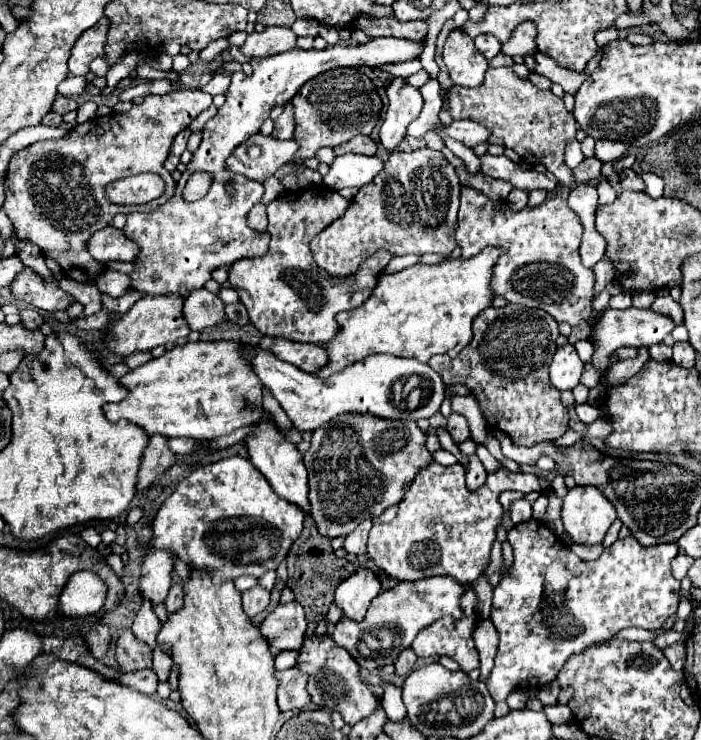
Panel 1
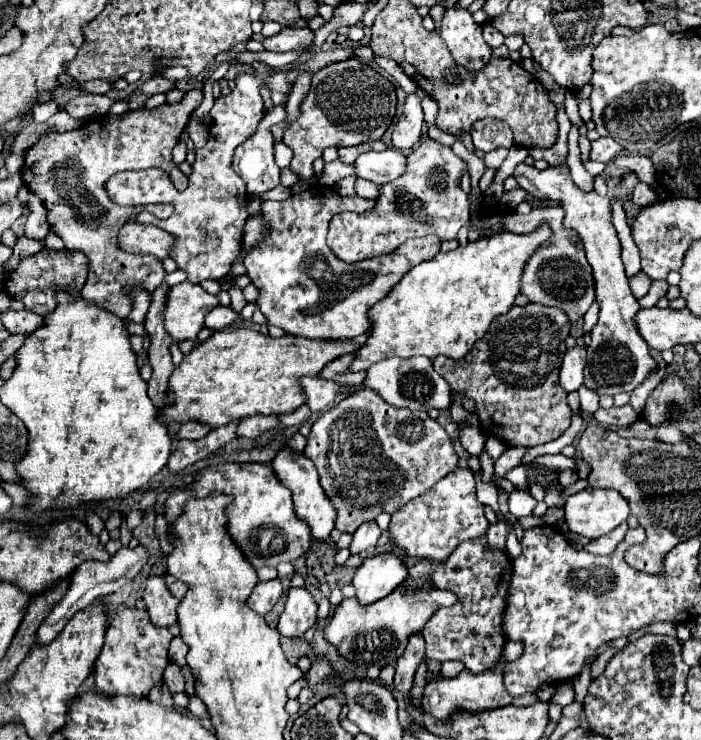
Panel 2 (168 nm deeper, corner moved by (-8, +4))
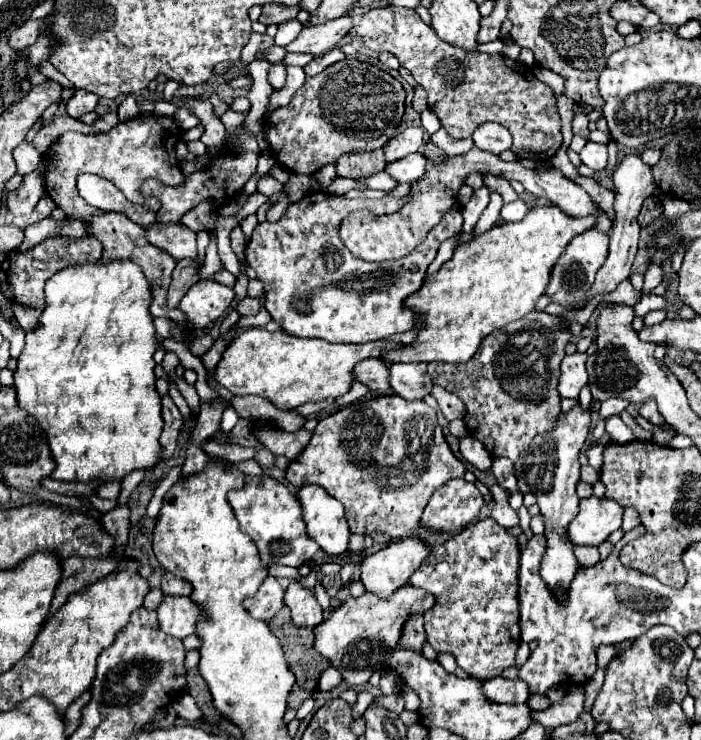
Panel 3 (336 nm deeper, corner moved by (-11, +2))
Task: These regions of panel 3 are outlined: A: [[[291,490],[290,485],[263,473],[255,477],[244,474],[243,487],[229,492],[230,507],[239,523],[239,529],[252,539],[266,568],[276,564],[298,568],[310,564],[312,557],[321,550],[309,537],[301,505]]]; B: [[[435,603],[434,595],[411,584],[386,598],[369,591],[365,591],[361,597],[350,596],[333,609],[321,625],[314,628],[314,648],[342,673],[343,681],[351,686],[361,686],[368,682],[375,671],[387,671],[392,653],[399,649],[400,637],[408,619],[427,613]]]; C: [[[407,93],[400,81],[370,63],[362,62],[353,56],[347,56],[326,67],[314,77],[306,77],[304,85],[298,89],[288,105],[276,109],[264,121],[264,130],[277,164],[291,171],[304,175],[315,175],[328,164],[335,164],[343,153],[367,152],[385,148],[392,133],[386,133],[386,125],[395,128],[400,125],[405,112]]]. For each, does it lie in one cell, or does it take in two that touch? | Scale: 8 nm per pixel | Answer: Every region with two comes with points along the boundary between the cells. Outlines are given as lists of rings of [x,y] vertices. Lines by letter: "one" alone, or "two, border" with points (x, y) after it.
A: one
B: one
C: one

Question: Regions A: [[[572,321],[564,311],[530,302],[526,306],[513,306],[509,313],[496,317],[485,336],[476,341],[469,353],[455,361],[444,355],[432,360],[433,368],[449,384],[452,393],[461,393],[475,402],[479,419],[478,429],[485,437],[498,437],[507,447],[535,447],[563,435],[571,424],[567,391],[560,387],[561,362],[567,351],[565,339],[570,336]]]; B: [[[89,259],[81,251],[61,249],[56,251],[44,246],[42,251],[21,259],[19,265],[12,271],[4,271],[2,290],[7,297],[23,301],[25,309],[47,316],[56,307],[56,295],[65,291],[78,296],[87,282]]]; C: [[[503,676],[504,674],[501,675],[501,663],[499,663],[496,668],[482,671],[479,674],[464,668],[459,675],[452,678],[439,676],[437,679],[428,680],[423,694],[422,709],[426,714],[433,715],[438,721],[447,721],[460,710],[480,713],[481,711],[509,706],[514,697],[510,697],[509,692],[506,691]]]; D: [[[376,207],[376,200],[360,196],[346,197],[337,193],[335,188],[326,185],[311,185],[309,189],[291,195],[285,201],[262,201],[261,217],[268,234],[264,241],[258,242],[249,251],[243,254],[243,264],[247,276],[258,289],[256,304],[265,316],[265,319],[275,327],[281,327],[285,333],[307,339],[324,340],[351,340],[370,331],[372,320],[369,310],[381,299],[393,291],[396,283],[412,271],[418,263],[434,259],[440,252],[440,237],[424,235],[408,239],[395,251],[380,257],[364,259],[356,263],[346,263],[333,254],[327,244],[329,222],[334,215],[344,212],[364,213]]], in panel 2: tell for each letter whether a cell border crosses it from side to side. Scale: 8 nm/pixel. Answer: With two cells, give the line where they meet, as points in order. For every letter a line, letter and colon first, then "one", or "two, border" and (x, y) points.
A: one
B: one
C: one
D: one

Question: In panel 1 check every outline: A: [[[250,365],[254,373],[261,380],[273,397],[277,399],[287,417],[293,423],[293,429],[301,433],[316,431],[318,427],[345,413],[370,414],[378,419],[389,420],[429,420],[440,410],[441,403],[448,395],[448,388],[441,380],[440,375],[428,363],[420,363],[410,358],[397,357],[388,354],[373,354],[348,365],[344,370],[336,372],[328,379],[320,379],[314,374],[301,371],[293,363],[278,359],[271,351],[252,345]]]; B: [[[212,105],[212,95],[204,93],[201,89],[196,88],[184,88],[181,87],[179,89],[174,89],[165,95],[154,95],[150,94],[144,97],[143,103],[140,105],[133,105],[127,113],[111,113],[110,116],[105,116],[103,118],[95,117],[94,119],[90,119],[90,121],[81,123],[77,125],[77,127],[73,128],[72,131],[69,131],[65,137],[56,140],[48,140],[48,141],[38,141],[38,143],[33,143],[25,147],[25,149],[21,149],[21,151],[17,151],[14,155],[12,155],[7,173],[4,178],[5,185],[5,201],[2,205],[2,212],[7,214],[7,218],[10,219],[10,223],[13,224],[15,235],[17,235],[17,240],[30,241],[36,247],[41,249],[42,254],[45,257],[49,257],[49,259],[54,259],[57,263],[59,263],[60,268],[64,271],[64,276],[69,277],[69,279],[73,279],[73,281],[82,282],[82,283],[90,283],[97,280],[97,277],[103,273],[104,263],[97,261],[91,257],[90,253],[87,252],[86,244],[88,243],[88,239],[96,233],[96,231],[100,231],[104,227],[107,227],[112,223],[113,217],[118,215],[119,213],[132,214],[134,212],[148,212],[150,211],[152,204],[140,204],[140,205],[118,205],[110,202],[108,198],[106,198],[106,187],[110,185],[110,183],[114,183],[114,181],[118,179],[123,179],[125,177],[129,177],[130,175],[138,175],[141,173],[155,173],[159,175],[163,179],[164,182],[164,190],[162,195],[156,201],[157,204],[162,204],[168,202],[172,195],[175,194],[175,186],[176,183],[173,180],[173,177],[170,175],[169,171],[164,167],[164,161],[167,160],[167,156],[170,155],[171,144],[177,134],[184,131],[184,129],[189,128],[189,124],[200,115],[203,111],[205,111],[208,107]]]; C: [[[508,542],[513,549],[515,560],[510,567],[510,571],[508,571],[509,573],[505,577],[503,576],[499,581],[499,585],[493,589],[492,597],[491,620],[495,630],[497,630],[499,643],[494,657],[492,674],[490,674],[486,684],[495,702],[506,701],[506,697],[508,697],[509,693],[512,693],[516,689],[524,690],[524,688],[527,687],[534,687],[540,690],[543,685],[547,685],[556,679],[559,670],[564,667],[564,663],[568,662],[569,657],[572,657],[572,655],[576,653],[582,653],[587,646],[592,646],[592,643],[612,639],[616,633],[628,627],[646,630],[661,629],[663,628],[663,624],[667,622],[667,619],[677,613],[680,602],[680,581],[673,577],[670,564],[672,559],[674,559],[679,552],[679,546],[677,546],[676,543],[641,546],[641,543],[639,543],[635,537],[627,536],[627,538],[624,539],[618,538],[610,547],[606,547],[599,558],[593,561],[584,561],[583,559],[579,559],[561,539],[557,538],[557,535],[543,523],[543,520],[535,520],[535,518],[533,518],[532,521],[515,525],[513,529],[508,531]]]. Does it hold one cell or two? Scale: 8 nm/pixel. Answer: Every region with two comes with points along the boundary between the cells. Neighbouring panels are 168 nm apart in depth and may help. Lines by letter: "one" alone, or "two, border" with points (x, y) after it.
A: one
B: one
C: one

